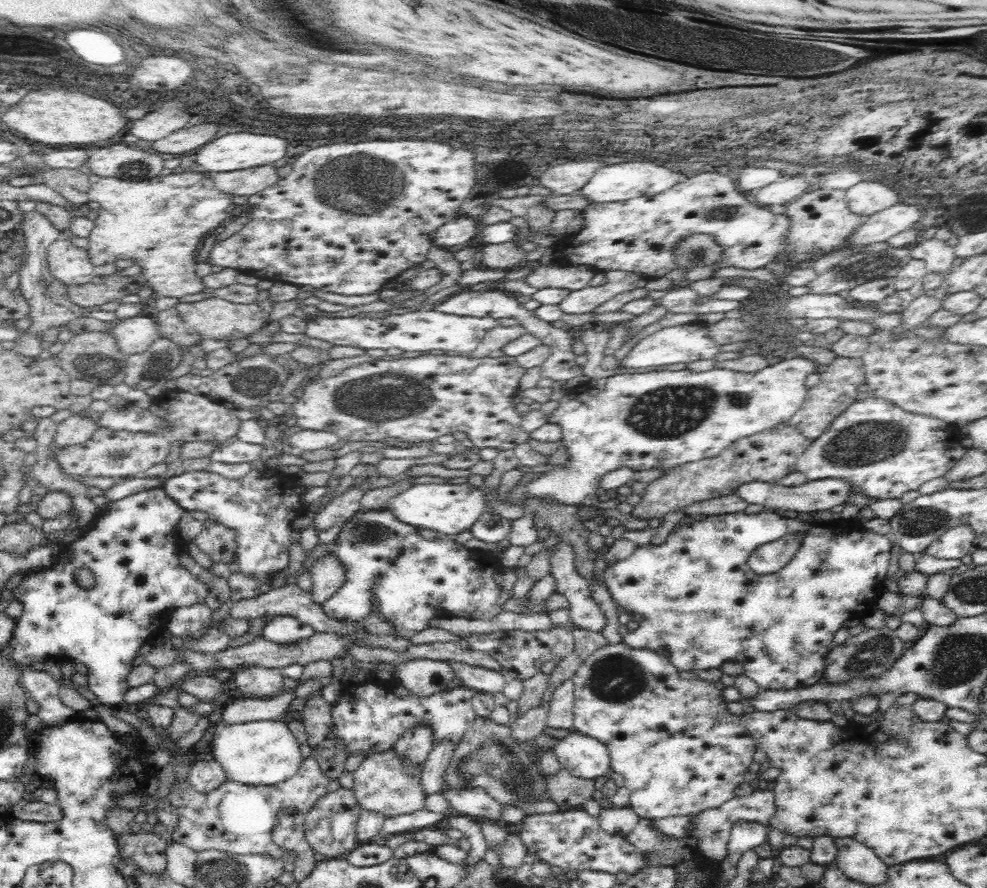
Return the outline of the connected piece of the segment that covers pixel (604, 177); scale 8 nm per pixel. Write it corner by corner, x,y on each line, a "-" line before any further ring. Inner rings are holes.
622,162
594,172
579,190
588,202
622,202
664,192
664,168
652,162

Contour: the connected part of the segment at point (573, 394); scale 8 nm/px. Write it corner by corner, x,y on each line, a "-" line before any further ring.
802,357
790,358
790,360
784,360
784,362
778,362
774,366
768,366
760,371
754,371
754,374
748,374
748,372
732,372
732,370
724,370
724,368
714,368
714,370
708,370
708,372
700,372
700,374
694,374
690,370
678,370
678,372
668,372
668,370
662,370
662,372
638,372
638,374
622,374
622,372
616,372
616,376
610,376
610,378
600,378
600,380
587,380
584,379
580,386
574,387
567,392
567,395
559,400
558,407
553,411
551,415
547,416
547,422
558,425
561,428
561,440
566,447
568,454
568,463
565,465
557,465
557,468
552,468
548,472
541,472
533,481
520,485
517,483
512,490
510,490
509,504
518,504
522,506
528,498
545,498
546,500
553,500
558,504
575,504
576,506
582,506
582,500
590,494
594,494
595,490
598,490
598,483
601,478
612,470
618,470
620,467
630,468
634,472
640,472
640,470
650,470
650,468
662,468
662,470
670,470
670,468
680,467
684,464
696,462
696,460
702,460
704,458
714,458
718,456
725,448
728,448
732,443
736,442
738,438
744,438
752,436
756,432
762,432
766,428
774,428
782,422
788,423
788,420
792,418
800,410
808,388
806,388
806,378
814,373
814,369
817,366
812,360
808,360

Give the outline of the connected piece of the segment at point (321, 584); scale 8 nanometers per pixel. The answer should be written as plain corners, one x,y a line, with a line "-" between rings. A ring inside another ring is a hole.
326,553
315,560
310,568
312,589
309,591
314,603
322,606
345,580
344,567
334,553

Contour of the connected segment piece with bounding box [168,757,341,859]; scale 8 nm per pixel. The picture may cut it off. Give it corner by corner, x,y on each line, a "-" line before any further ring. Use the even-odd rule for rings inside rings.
313,757
302,760
295,776
272,786
252,786
227,780
219,788
202,794
190,783
176,782
170,788
168,800
178,813
178,826
171,833
174,843
184,844
197,854
215,849
229,854
260,854
280,859
285,852
271,838
280,809
293,808
304,815
322,796
338,790
338,780
326,777

